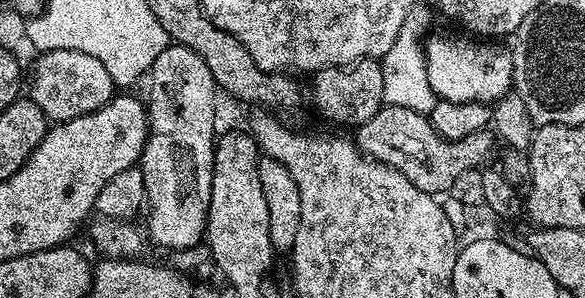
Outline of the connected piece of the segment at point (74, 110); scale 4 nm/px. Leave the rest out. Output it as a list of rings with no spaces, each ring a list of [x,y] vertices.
[[[47,50],[39,53],[30,75],[28,96],[38,105],[40,112],[44,112],[46,119],[54,124],[98,110],[116,94],[112,76],[108,76],[108,68],[104,68],[96,56],[75,50]]]

